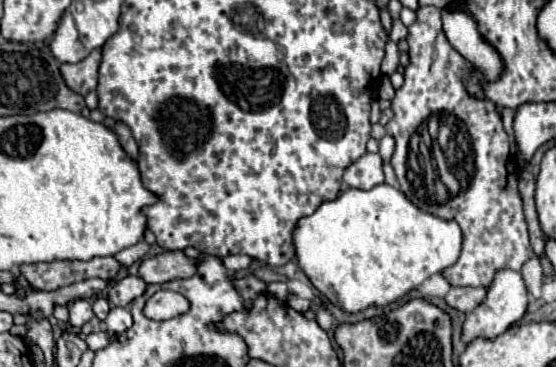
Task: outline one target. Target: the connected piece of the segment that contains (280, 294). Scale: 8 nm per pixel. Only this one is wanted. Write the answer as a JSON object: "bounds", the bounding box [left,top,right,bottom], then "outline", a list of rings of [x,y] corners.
{"bounds":[267,282,289,302],"outline":[[[271,282],[268,284],[267,292],[276,296],[281,302],[285,302],[289,292],[285,282]]]}

